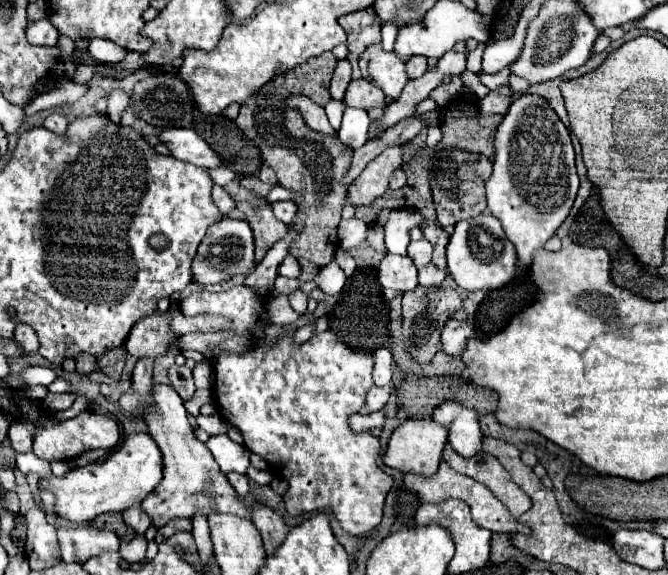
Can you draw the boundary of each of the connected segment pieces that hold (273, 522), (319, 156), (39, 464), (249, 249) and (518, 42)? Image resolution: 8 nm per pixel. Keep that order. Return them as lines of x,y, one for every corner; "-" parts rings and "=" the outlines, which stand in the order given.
257,502
251,504
251,520
255,524
255,528
259,528
261,538
263,538
263,546
267,554
273,554
279,544
283,544
283,538
287,536
287,524
283,522
281,516
277,516
271,508
261,506
=
331,52
311,58
305,64
275,76
267,82
255,96
251,96
239,110
235,124
239,130
257,144
261,150
263,162
273,168
279,186
295,194
297,216
291,222
291,228
297,230
297,236
291,242
289,254
295,258
305,258
315,266
325,266
333,260
333,254
339,246
337,226
341,220
341,210
347,196
347,186
343,186
343,174
351,166
353,150
341,144
335,136
323,136
303,124
301,114
285,106
285,100
293,94
309,96
315,104
325,106
329,96
329,82
335,70
335,56
=
27,452
27,454
17,454
17,468
23,472
23,474
37,474
39,480
41,478
49,478
51,476
51,468
49,468
49,462
47,460
41,460
37,458
33,452
=
223,218
209,226
203,242
197,248
193,258
193,278
199,284
219,284
231,280
239,274
249,274
255,268
255,248
253,248
253,232
245,220
=
521,16
517,26
515,26
515,34
511,38
487,42
487,50
483,54
483,72
495,74
519,58
519,54
523,50
525,36
527,36
529,22
531,22
531,18

